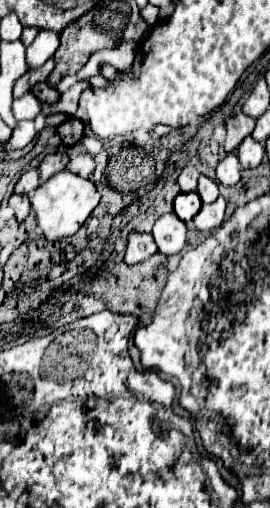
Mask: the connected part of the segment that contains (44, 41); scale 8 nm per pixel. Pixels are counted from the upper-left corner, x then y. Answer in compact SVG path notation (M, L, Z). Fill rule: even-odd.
M40 31L36 35L36 39L30 43L30 47L26 49L28 65L30 67L42 65L46 59L50 59L56 53L58 43L60 43L60 37L56 33L52 33L52 31Z

